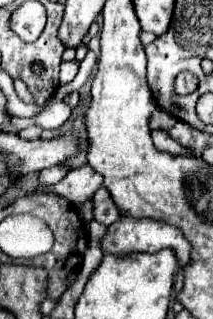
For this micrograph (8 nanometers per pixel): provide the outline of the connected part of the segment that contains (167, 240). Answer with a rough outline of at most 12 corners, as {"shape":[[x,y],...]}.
{"shape":[[119,218],[101,238],[103,254],[171,248],[179,266],[191,244],[161,220]]}

